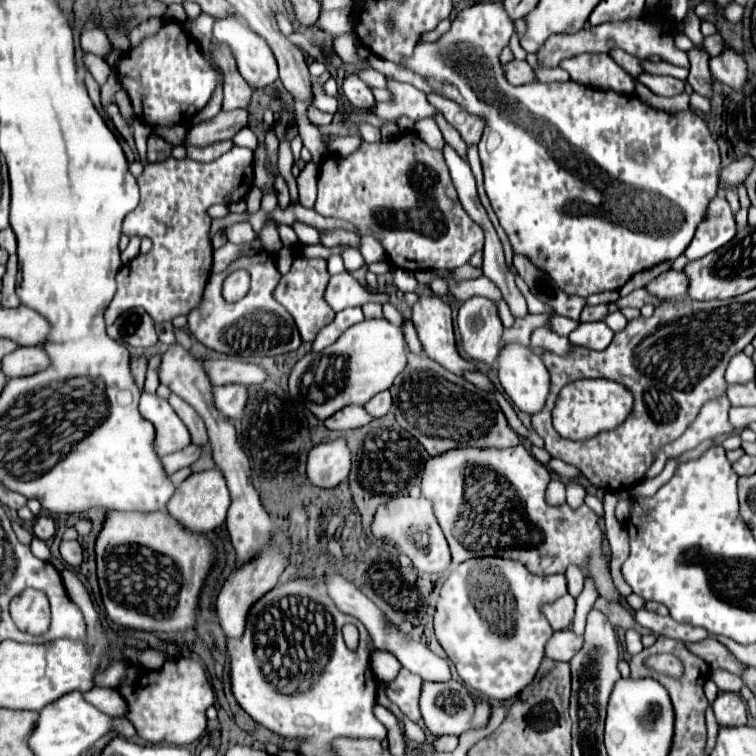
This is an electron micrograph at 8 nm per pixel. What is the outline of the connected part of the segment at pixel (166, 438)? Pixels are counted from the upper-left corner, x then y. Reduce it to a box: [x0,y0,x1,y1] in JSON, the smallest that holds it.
[139,393,191,457]

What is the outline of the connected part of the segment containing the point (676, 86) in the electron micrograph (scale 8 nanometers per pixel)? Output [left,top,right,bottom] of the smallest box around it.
[637,73,683,97]

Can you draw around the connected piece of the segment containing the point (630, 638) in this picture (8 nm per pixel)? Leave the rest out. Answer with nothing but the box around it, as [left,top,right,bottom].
[625,631,643,655]

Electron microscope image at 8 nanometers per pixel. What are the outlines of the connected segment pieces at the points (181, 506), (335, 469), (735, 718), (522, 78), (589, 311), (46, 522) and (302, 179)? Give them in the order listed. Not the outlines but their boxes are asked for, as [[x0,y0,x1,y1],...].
[[167,469,229,533],[307,439,351,489],[713,693,747,727],[503,59,535,85],[581,305,607,321],[31,517,55,541],[297,161,317,208]]

